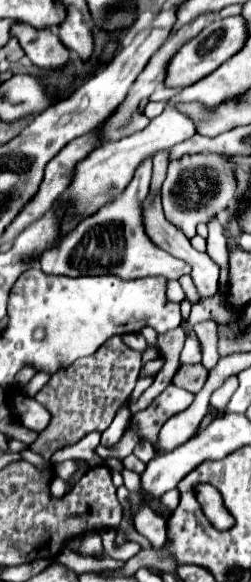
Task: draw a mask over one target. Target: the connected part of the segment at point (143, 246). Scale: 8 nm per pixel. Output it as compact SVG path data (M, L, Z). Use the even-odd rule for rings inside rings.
M144 159L138 165L138 171L134 171L132 181L124 189L124 193L118 197L118 201L112 201L112 203L104 205L100 211L96 211L94 215L82 219L80 225L76 225L70 233L66 233L56 247L44 251L40 257L40 269L46 275L66 275L66 277L112 273L112 275L122 275L122 279L138 279L138 277L146 277L146 275L164 275L166 279L180 279L182 275L190 275L192 267L188 263L174 259L170 253L162 251L160 247L154 247L154 243L150 243L150 239L146 239L146 233L142 227L140 203L148 195L150 177L152 177L152 159Z

